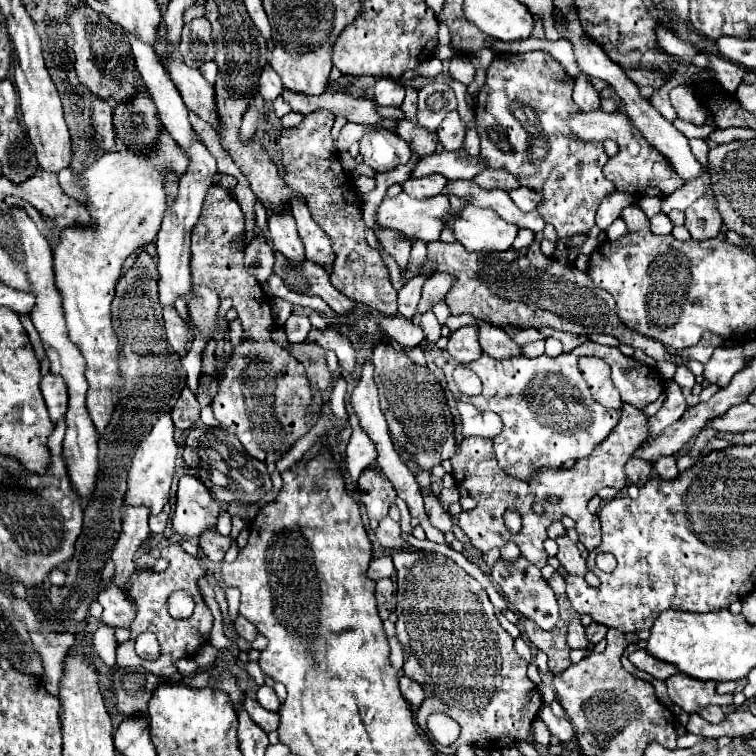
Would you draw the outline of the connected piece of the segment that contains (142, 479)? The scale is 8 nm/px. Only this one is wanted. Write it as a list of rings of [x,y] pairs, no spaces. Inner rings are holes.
[[[162,416],[152,432],[144,438],[144,448],[138,448],[138,454],[132,458],[128,472],[128,490],[124,494],[126,506],[148,506],[150,514],[160,514],[162,506],[170,498],[170,484],[174,474],[174,462],[178,454],[178,444],[174,440],[174,424],[170,416]]]

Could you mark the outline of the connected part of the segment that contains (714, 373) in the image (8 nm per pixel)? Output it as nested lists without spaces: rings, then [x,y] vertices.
[[[740,344],[734,348],[716,348],[712,358],[704,364],[704,378],[718,388],[730,384],[732,376],[744,368],[744,354],[740,354]]]

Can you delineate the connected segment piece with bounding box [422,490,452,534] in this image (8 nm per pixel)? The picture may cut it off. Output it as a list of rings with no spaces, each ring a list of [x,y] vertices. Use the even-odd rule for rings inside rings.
[[[428,490],[422,492],[424,494],[424,504],[426,504],[426,514],[428,514],[428,520],[434,528],[442,530],[444,534],[452,532],[452,518],[450,514],[446,512],[446,508],[438,502],[438,498],[434,498]]]

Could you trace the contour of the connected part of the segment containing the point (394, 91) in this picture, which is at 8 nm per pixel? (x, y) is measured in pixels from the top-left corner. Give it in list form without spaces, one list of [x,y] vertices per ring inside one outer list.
[[[382,78],[374,86],[374,100],[380,106],[400,106],[404,100],[404,86],[390,78]]]

